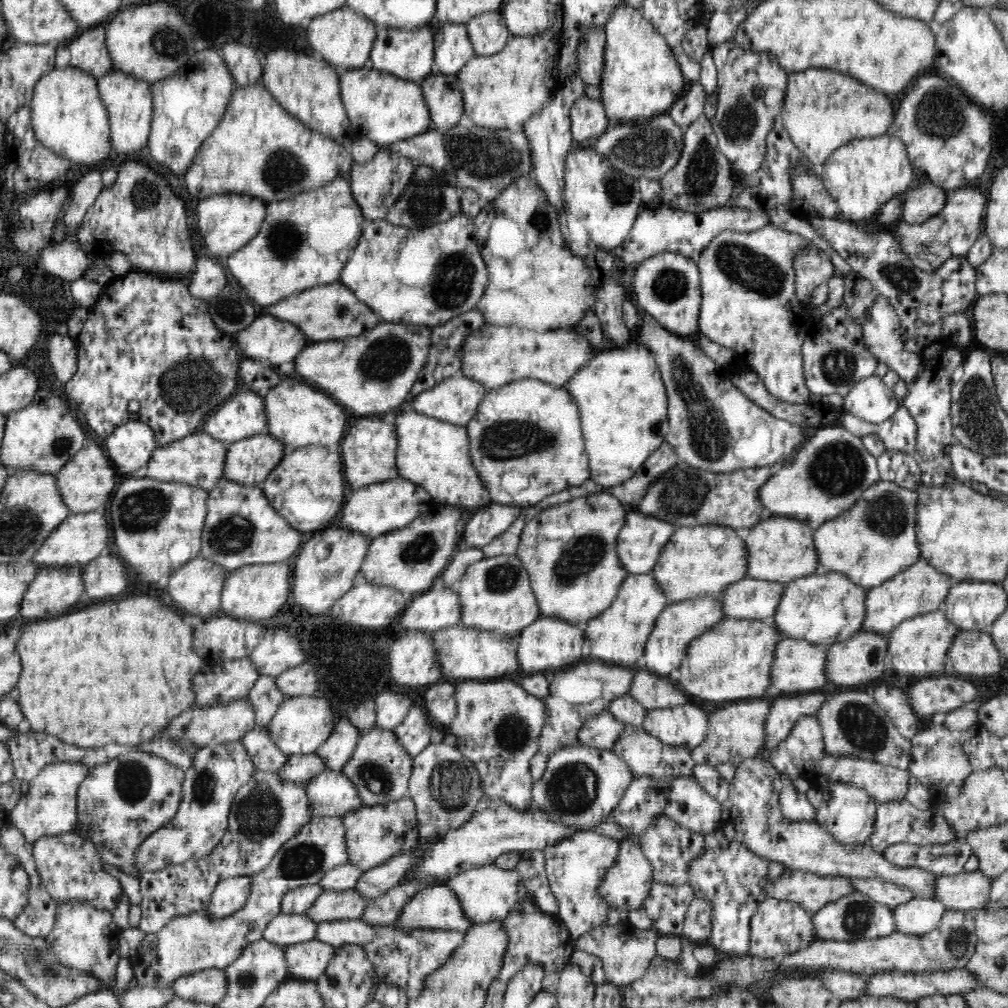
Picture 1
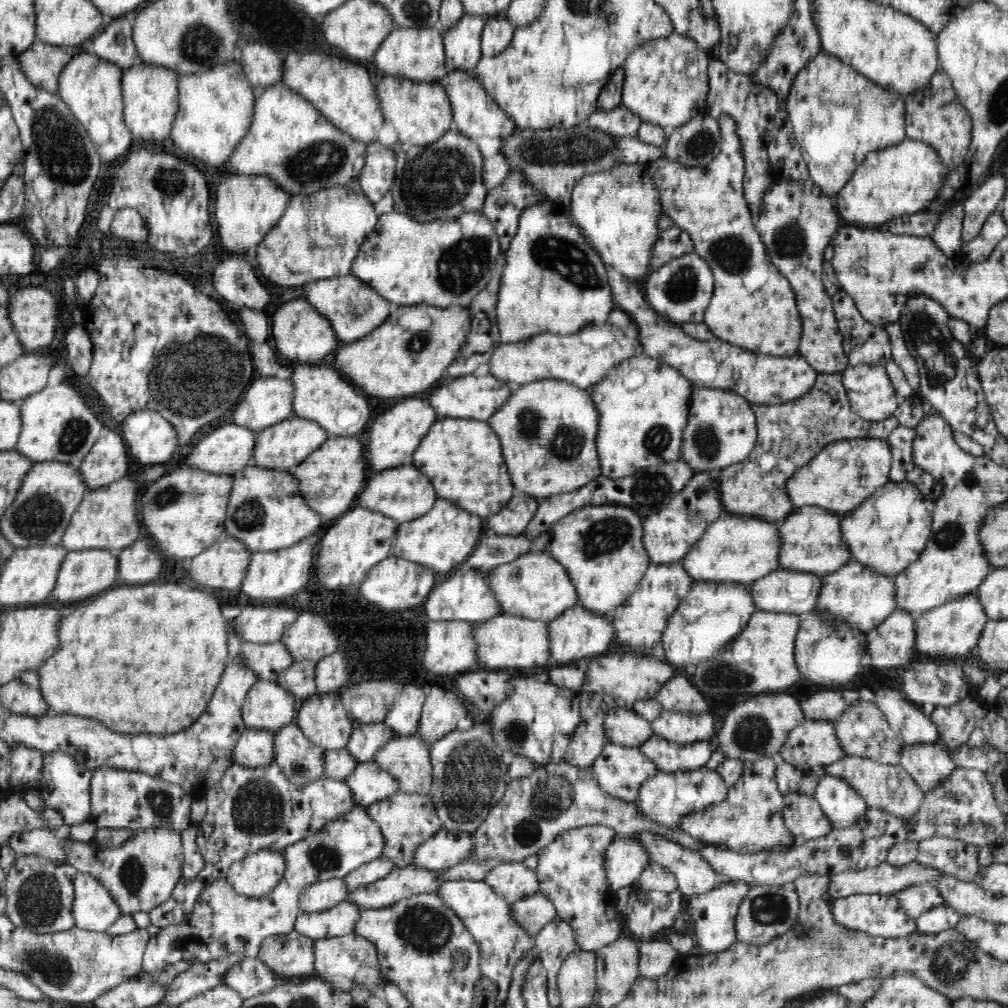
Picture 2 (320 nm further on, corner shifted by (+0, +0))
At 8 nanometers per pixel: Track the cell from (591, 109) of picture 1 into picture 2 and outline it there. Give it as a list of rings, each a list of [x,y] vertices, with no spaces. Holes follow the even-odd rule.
[[[621,106],[608,111],[598,109],[589,117],[587,125],[614,138],[637,137],[642,122],[634,112]]]

